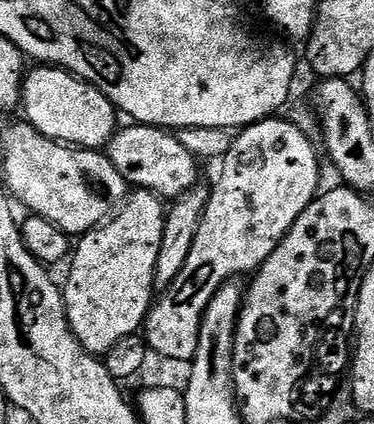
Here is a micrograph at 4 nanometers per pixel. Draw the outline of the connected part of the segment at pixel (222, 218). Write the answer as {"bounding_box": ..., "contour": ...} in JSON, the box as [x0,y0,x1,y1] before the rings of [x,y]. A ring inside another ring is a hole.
{"bounding_box":[175,118,320,297],"contour":[[[283,118],[257,121],[242,128],[232,141],[223,159],[223,176],[213,187],[214,203],[205,209],[193,249],[189,249],[189,261],[175,278],[179,285],[185,281],[185,295],[207,293],[209,297],[213,289],[239,277],[235,275],[242,271],[254,272],[267,260],[268,251],[277,249],[284,231],[320,194],[319,155],[311,144],[312,136],[302,131],[298,122]],[[199,283],[209,291],[199,291]]]}

